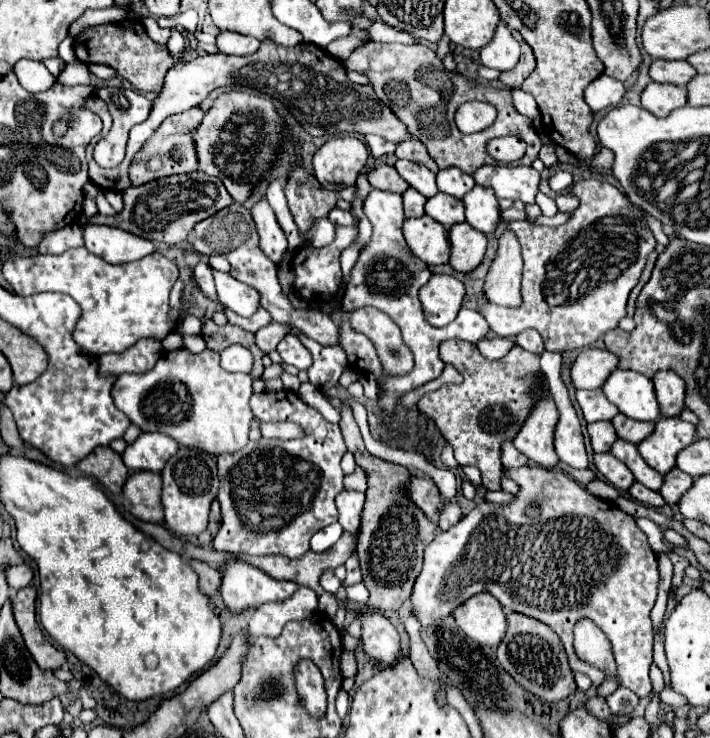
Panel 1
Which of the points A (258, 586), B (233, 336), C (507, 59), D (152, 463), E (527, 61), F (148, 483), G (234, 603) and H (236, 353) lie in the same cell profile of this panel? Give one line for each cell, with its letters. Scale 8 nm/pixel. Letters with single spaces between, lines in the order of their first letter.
A G
B
C
D
E
F
H

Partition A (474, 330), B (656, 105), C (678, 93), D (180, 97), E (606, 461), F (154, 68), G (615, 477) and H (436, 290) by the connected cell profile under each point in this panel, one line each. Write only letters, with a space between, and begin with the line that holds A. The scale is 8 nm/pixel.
A
B C
D
E G
F
H

